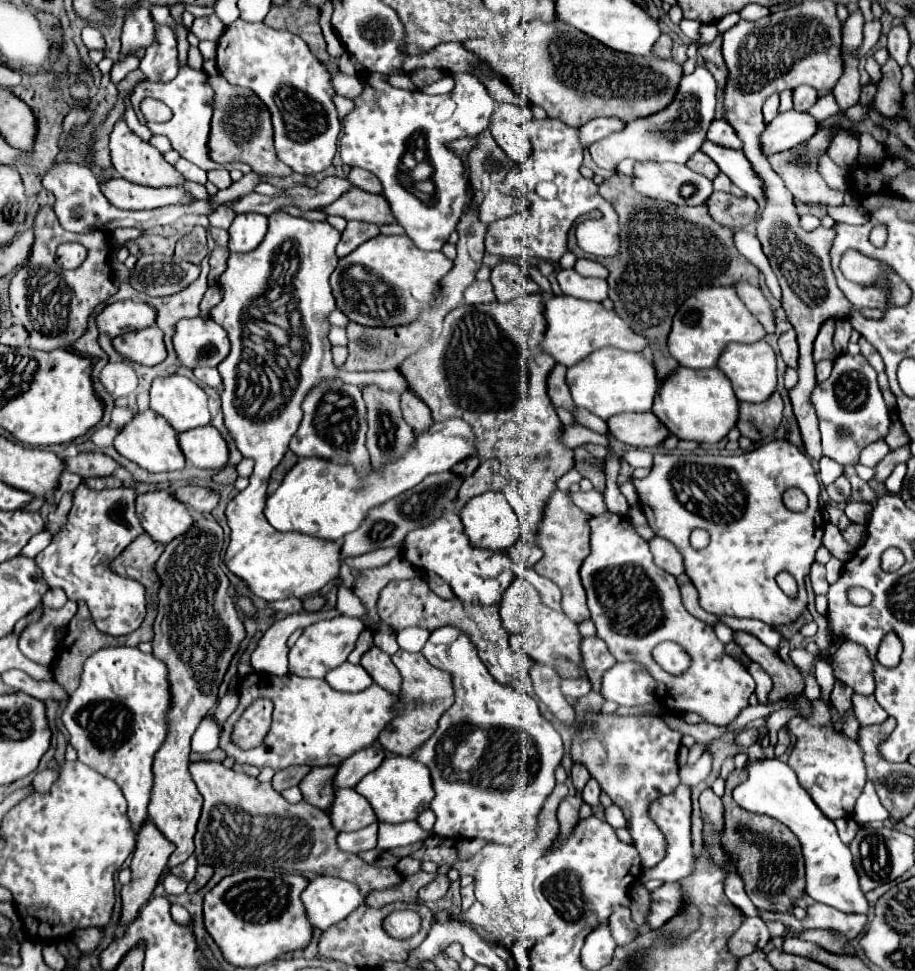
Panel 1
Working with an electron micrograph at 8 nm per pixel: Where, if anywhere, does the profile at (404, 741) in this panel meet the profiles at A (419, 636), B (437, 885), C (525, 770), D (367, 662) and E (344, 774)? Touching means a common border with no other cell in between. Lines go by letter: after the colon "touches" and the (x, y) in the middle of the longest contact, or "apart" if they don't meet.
A: touches (410, 651)
B: apart
C: touches (449, 707)
D: touches (398, 673)
E: touches (381, 746)

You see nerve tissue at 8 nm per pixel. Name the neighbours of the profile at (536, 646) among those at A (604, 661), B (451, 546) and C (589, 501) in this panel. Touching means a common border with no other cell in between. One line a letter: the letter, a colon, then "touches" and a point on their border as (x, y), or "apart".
A: touches (580, 651)
B: touches (505, 589)
C: apart

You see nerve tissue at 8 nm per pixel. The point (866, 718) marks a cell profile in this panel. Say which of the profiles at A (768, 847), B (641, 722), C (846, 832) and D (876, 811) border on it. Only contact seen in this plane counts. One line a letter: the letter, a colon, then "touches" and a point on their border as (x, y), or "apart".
A: apart
B: apart
C: apart
D: apart

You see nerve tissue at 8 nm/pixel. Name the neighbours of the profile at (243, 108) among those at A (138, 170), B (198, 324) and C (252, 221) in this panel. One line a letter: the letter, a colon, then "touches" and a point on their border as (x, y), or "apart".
A: apart
B: apart
C: apart

